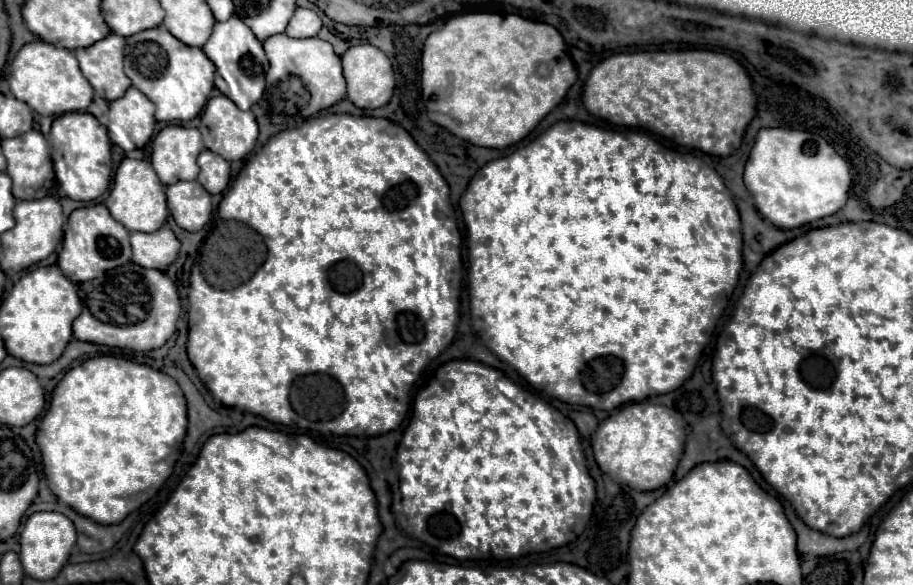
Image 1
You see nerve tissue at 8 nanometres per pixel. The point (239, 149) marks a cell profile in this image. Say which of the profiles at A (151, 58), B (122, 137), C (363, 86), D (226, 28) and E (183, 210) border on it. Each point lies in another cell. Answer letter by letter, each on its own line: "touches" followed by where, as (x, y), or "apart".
A: touches (203, 108)
B: apart
C: apart
D: touches (235, 104)
E: apart

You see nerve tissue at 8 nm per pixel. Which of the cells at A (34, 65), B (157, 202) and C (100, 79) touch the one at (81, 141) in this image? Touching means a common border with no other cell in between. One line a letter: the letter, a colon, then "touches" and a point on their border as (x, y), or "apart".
A: touches (71, 111)
B: touches (112, 175)
C: apart

